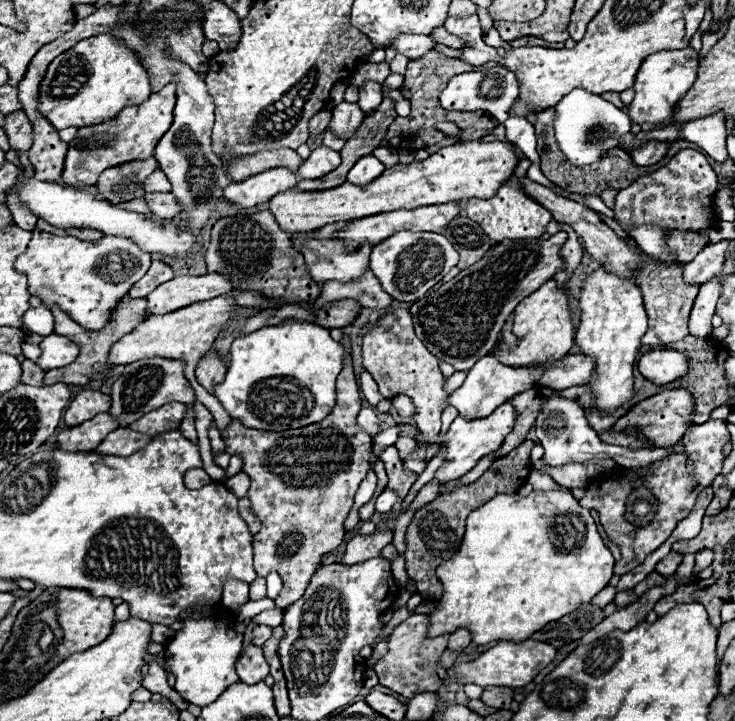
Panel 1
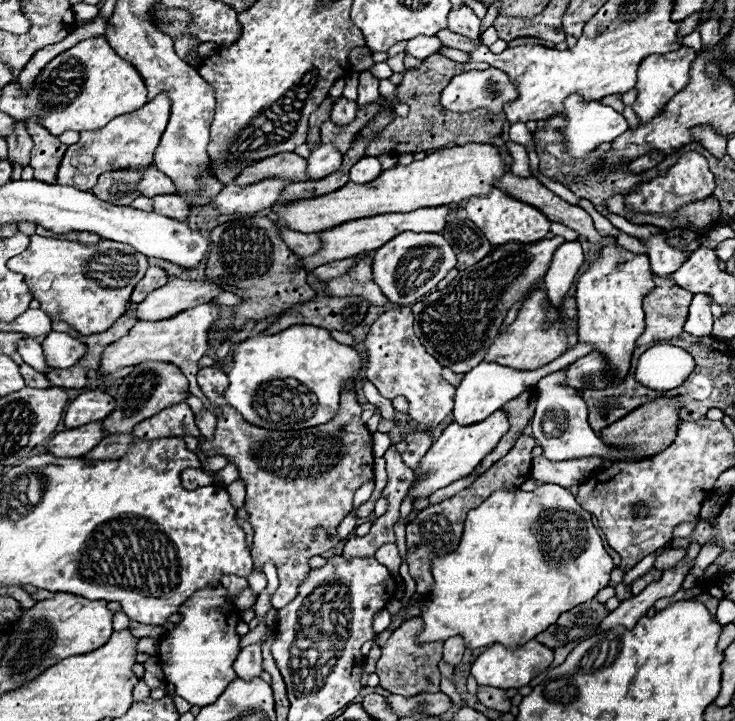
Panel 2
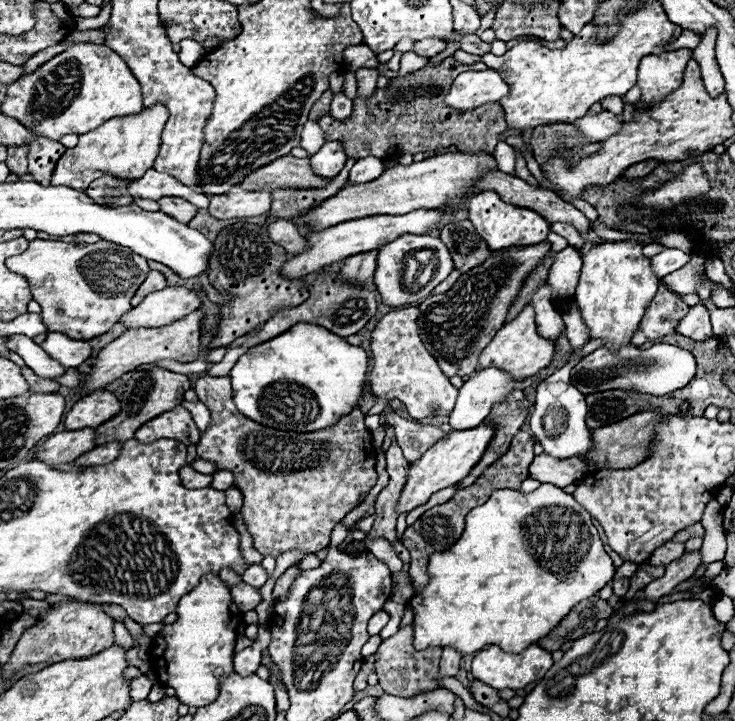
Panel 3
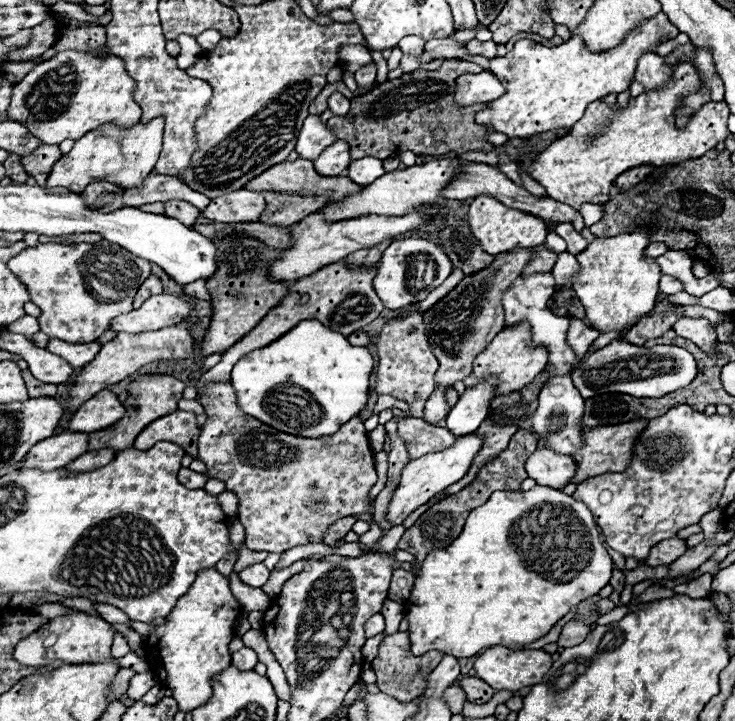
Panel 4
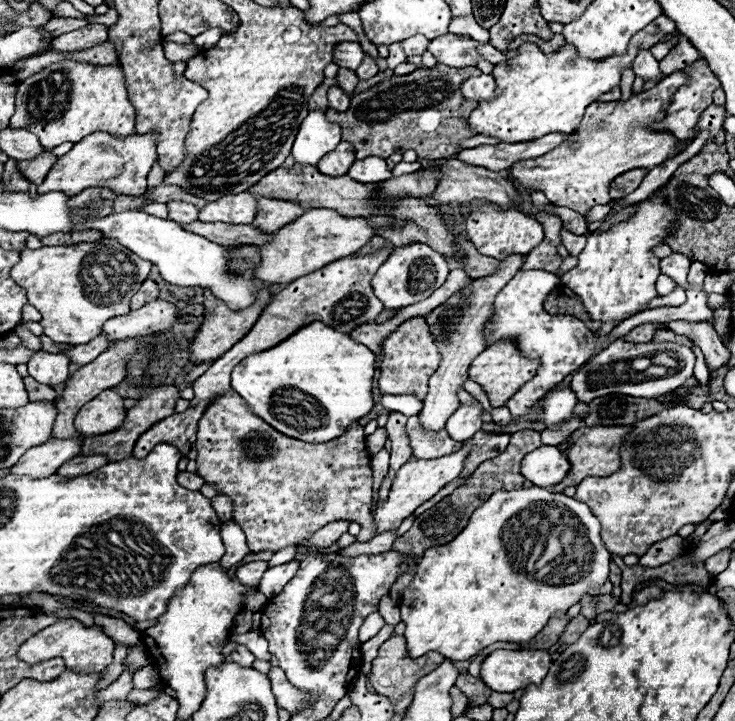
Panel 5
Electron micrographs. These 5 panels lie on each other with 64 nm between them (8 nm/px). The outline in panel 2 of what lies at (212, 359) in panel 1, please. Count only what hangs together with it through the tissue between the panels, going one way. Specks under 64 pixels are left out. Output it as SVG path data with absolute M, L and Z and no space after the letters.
M216 366L204 368L198 372L198 386L208 398L210 404L218 406L220 412L216 416L216 430L212 440L202 442L202 452L206 456L224 456L230 464L236 464L240 478L246 482L246 512L248 522L254 528L254 550L252 560L254 568L262 570L264 562L274 562L278 568L280 586L272 594L272 606L280 608L292 602L298 592L298 584L308 576L310 566L308 560L312 556L318 556L322 552L332 550L338 544L336 538L336 526L352 512L354 492L374 480L374 456L372 456L372 434L362 424L362 408L356 402L356 392L348 390L342 392L342 402L336 418L332 418L324 426L308 428L308 430L266 430L260 426L252 426L246 422L224 398L224 392L228 388L228 376L218 370Z

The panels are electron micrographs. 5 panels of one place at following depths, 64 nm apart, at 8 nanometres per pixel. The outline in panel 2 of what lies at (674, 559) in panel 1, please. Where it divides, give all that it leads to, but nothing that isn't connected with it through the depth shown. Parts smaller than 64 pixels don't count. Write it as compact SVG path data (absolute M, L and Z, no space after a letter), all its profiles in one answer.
M668 546L668 548L656 558L654 568L658 568L658 570L668 570L668 566L674 566L674 564L680 562L684 556L686 556L686 550L684 550L684 548L672 548L672 546Z

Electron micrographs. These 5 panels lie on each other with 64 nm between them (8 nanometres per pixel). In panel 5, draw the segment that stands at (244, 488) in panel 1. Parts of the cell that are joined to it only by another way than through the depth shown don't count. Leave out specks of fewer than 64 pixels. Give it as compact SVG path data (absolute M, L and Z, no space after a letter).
M222 494L214 496L212 498L212 508L216 510L216 514L218 514L218 518L222 522L226 522L226 520L232 518L232 500L228 496L222 496Z

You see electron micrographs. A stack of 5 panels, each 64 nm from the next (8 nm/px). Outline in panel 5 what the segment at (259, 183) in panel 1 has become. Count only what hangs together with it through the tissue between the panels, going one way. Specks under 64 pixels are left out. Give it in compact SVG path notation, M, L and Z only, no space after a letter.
M250 192L224 196L200 210L200 222L224 222L224 224L250 224L256 216L258 198Z

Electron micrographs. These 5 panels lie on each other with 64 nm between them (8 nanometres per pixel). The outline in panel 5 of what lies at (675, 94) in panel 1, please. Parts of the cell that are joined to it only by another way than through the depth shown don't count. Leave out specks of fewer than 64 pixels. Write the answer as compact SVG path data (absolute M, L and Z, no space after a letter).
M638 50L634 62L632 62L632 70L636 72L636 76L644 78L644 80L654 80L660 78L660 70L658 70L658 60L654 60L654 56L650 54L650 50Z

